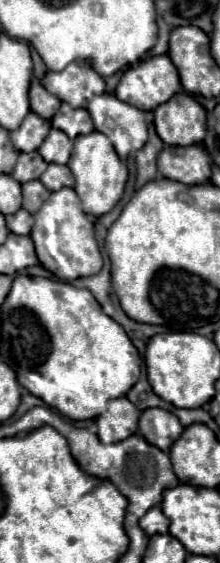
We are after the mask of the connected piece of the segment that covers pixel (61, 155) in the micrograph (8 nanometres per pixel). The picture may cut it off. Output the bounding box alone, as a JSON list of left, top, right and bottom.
[38,127,74,165]

